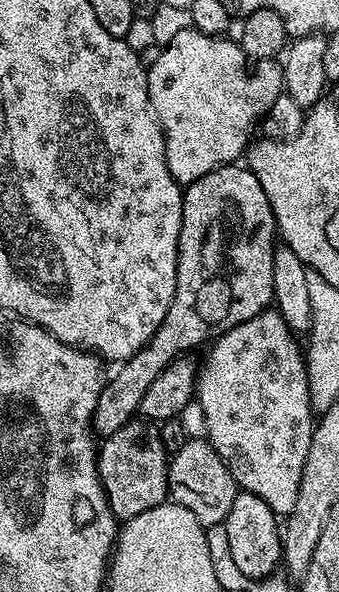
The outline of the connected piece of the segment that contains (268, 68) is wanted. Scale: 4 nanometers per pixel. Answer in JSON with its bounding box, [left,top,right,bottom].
[147,28,284,188]

